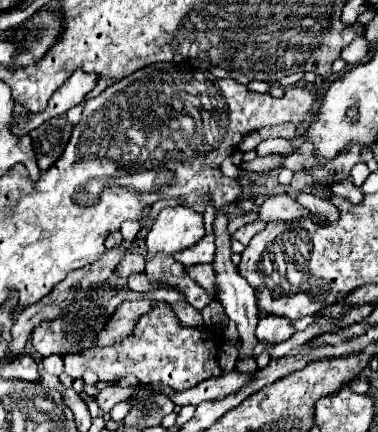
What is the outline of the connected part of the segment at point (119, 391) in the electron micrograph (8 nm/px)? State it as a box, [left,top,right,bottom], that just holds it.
[97,386,137,412]

